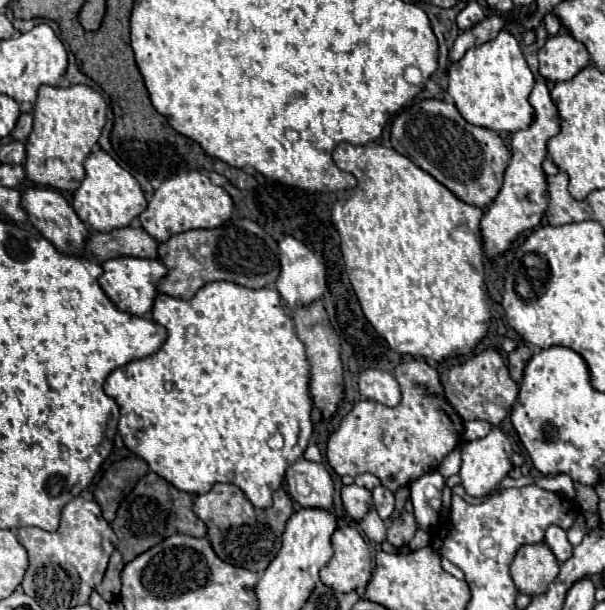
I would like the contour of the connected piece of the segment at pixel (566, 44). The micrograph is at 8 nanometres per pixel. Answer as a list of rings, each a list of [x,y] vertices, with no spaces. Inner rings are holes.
[[[554,35],[538,51],[540,75],[544,79],[572,79],[588,65],[588,51],[572,35]]]

